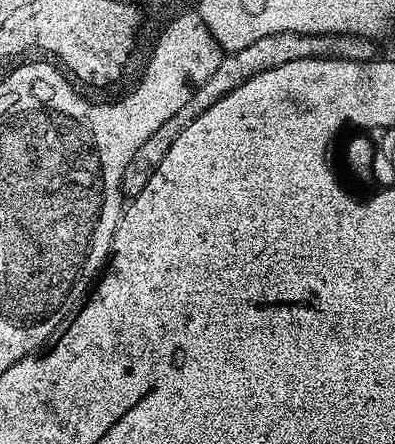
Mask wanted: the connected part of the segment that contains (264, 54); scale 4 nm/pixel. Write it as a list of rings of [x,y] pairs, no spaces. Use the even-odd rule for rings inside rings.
[[[266,32],[264,38],[250,40],[248,46],[244,46],[244,50],[225,53],[220,66],[208,78],[208,82],[204,82],[204,86],[195,88],[192,98],[188,98],[188,102],[184,102],[184,106],[180,106],[180,110],[176,110],[176,114],[172,118],[168,118],[168,122],[164,122],[164,126],[160,126],[159,130],[166,130],[172,136],[172,142],[176,142],[180,130],[187,128],[188,122],[201,120],[204,110],[216,106],[220,102],[220,98],[233,96],[236,86],[240,86],[249,80],[256,80],[260,74],[277,72],[284,66],[300,64],[307,60],[321,60],[323,62],[373,60],[376,56],[374,44],[373,39],[361,36],[321,36],[320,34]],[[284,38],[288,38],[288,44],[286,44],[288,48],[284,48]]]

